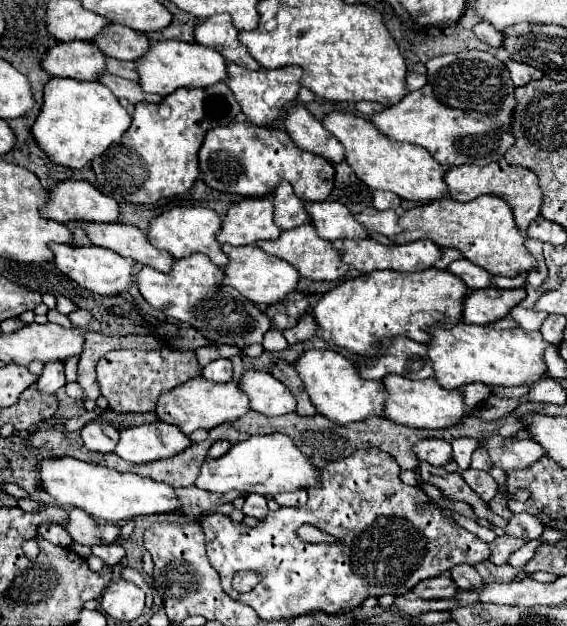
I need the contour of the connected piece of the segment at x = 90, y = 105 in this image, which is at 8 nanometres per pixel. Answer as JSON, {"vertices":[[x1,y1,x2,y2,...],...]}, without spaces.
{"vertices":[[51,78,45,84,43,108,31,132,43,152,55,162,69,168,83,168,101,156,111,144,121,140,129,130,131,114,119,104,113,92,101,82,79,82,71,78]]}

